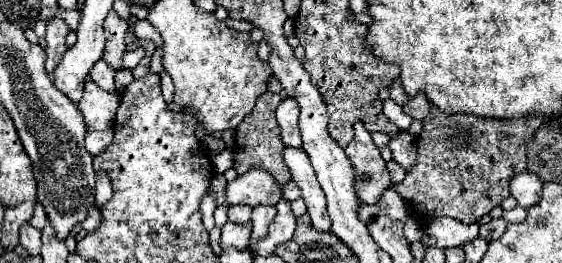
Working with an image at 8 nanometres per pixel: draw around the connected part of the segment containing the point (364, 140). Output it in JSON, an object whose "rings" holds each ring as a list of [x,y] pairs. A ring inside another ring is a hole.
{"rings":[[[358,121],[354,127],[354,139],[344,149],[348,159],[356,169],[356,195],[362,203],[376,203],[386,187],[390,187],[390,177],[386,171],[386,161],[380,149],[374,145],[370,133]]]}

